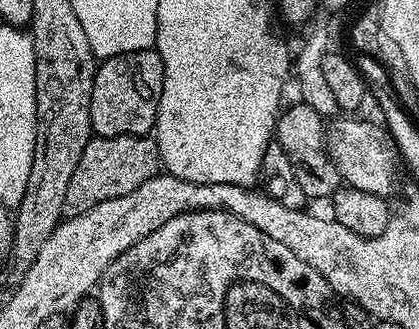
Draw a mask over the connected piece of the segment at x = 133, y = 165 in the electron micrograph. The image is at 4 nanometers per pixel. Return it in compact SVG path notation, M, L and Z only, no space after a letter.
M150 134L92 137L81 153L81 161L77 161L77 169L73 169L73 177L69 177L63 215L80 215L101 201L125 197L125 193L133 193L133 189L145 185L145 181L160 174L160 171L159 146Z

